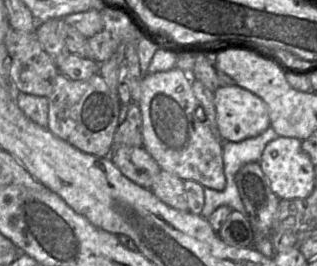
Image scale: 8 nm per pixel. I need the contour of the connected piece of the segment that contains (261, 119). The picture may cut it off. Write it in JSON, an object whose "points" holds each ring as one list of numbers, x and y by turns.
{"points":[[220,86,214,92,217,130,225,142,240,142,256,137,270,127,265,102,238,86]]}

